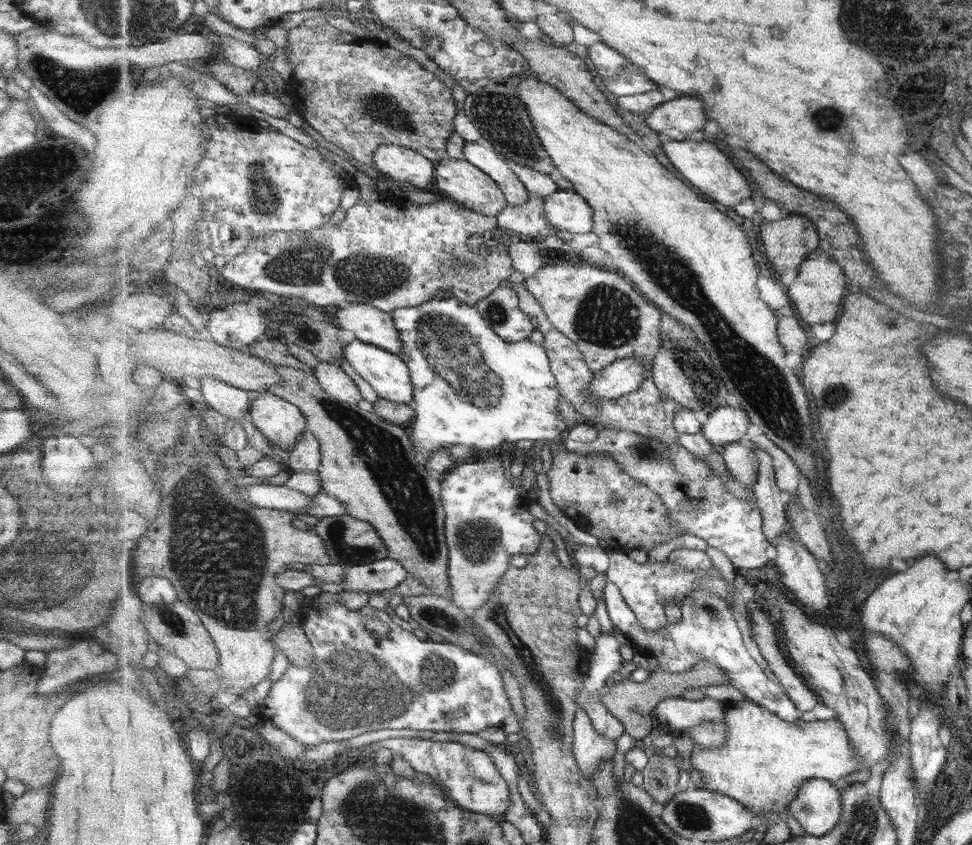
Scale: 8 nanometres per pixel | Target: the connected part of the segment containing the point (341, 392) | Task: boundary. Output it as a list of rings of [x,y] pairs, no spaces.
[[[320,361],[315,366],[315,374],[321,382],[323,390],[334,399],[342,401],[348,406],[355,406],[363,400],[363,396],[361,396],[357,384],[353,382],[353,378],[337,364]]]

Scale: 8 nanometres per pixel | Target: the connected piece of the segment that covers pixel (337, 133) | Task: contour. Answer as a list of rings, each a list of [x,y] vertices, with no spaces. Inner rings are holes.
[[[321,22],[319,26],[313,28],[299,25],[296,29],[290,29],[288,30],[288,42],[289,50],[286,56],[289,64],[294,68],[293,78],[291,80],[293,91],[289,94],[293,99],[293,108],[297,112],[297,118],[305,120],[311,127],[317,130],[325,140],[351,154],[358,162],[371,166],[373,166],[375,162],[375,153],[381,145],[406,146],[424,154],[427,158],[435,162],[449,159],[449,154],[447,154],[447,142],[449,142],[451,132],[455,130],[453,122],[455,122],[455,116],[459,114],[457,102],[455,102],[455,98],[453,98],[453,94],[451,94],[451,87],[445,84],[445,82],[441,82],[441,80],[439,80],[433,72],[429,72],[423,64],[416,62],[411,56],[407,56],[407,54],[403,54],[403,52],[399,52],[399,50],[391,48],[391,46],[383,42],[377,40],[352,39],[345,35],[343,31],[337,29],[337,26],[329,25],[329,22],[327,22],[327,24]]]

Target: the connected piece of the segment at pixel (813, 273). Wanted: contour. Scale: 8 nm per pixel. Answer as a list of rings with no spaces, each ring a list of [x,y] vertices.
[[[813,252],[808,260],[803,262],[795,281],[786,288],[786,293],[792,308],[797,310],[797,316],[806,326],[835,322],[842,312],[843,296],[847,286],[843,268],[827,252]]]

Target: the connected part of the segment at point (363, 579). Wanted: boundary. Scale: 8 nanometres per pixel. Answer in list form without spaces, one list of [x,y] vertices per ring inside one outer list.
[[[385,558],[371,564],[346,567],[342,588],[348,592],[381,592],[399,586],[409,576],[410,572],[401,562]]]

